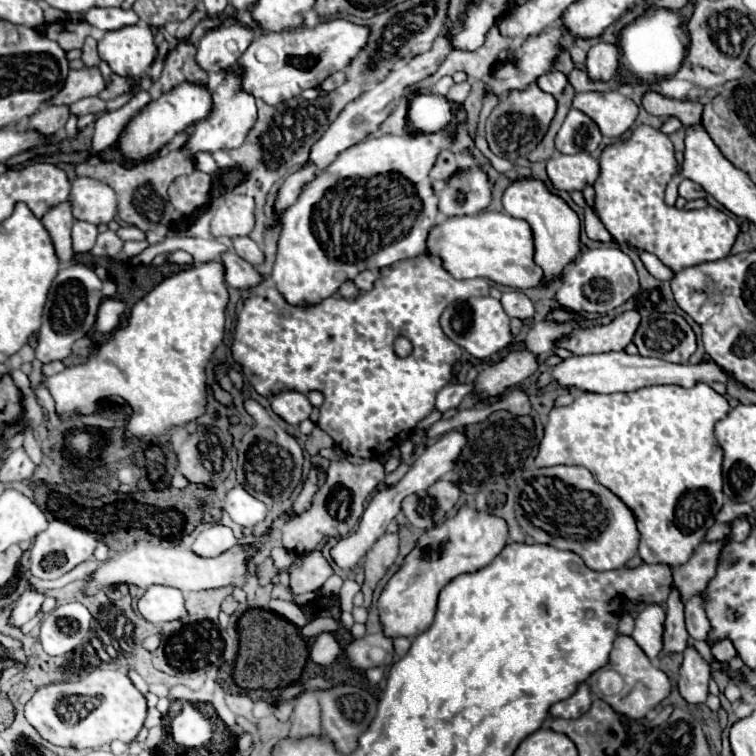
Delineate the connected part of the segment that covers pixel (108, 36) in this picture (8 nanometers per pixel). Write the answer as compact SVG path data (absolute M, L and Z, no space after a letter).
M129 25L117 31L107 31L99 43L99 55L109 63L111 71L123 77L145 75L159 49L149 25Z

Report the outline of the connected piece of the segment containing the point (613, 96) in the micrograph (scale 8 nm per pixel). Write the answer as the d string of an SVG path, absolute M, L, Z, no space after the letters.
M583 91L573 99L573 107L587 113L607 137L623 135L637 117L637 105L619 91Z

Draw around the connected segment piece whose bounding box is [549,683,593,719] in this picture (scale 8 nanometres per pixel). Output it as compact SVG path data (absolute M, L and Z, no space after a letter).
M581 683L575 691L573 697L565 699L565 701L559 701L551 707L551 715L553 717L563 717L563 719L575 719L575 717L581 717L583 713L587 713L587 709L591 707L591 691L587 687L587 683Z

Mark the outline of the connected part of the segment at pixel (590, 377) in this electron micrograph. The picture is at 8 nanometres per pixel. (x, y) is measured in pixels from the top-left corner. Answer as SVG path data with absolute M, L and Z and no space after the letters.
M611 351L611 353L597 353L597 355L571 355L569 359L563 359L559 365L543 371L537 379L537 389L547 387L549 383L559 383L561 387L575 387L589 393L619 393L619 391L637 391L641 387L649 385L681 385L681 387L695 387L697 383L723 383L735 381L739 387L745 387L739 383L731 373L721 369L715 361L699 361L699 363L669 363L663 359L643 357L643 355L629 355L625 351Z

